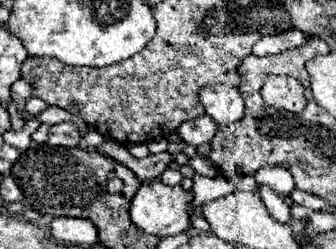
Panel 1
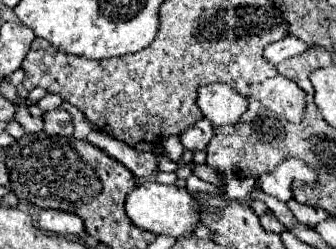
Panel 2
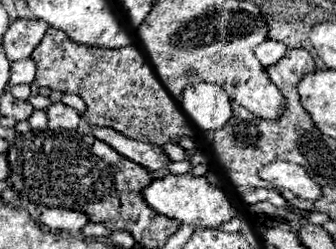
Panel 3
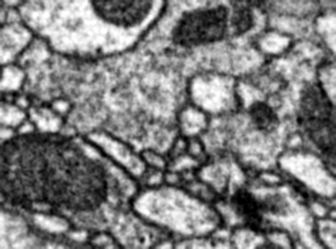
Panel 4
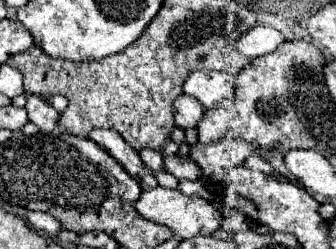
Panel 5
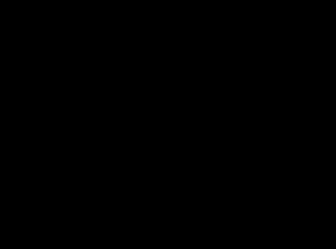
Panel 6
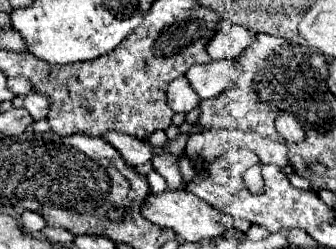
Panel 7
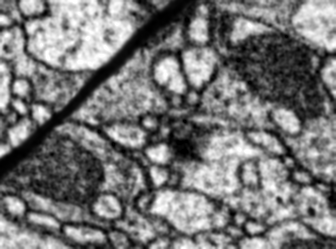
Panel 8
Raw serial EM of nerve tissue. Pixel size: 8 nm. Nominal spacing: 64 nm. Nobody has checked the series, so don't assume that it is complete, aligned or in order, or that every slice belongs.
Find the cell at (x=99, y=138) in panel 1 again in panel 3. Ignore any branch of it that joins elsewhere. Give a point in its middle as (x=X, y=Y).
(x=74, y=101)

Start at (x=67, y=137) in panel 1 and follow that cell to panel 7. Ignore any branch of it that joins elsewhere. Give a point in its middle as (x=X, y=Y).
(x=39, y=108)

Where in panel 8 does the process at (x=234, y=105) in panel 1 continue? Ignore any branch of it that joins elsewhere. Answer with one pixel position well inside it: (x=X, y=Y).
(x=198, y=63)

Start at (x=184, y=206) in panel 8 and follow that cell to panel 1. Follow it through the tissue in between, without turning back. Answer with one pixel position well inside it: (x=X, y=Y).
(x=165, y=211)

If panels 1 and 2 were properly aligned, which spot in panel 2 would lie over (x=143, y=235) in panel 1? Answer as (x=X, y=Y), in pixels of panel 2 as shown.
(x=133, y=232)

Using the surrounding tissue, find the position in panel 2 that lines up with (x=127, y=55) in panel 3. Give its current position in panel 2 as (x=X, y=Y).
(x=111, y=64)

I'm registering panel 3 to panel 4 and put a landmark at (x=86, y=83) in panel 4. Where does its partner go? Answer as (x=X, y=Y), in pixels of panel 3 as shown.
(x=97, y=77)

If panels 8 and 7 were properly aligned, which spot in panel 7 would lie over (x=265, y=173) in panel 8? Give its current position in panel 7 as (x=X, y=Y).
(x=270, y=179)

